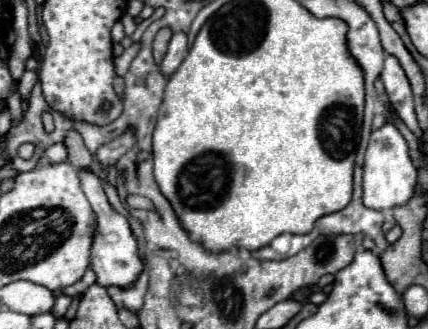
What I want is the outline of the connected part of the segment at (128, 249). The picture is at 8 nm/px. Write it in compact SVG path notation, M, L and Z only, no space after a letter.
M80 172L80 180L82 180L82 190L98 218L98 228L96 228L96 236L90 248L90 268L96 272L96 284L108 288L108 286L118 286L122 290L134 286L140 278L140 274L146 268L144 258L138 252L138 238L134 236L130 222L126 216L122 216L120 212L116 212L112 208L112 204L108 202L104 190L102 190L102 182L94 172Z

